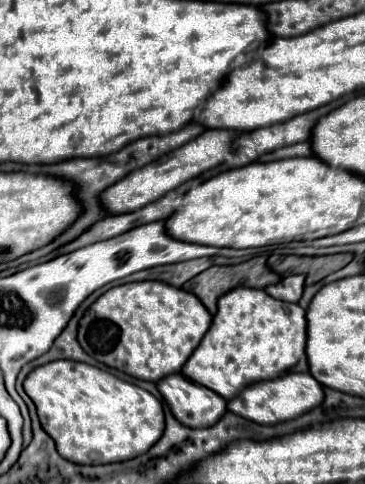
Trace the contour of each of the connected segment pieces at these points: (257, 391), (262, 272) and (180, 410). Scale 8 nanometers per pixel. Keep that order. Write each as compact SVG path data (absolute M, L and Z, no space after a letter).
M288 373L278 379L268 379L268 381L248 385L246 389L242 389L238 397L228 401L228 411L238 413L240 417L246 417L260 425L274 425L280 421L294 419L318 407L322 401L324 401L324 387L310 373Z
M254 257L240 265L214 265L200 275L196 275L186 287L188 291L194 291L200 301L208 307L208 311L216 313L216 301L232 291L234 287L260 287L266 289L272 283L278 283L282 277L268 269L266 257Z
M182 373L168 375L158 381L158 391L170 405L174 417L190 427L214 425L214 421L226 413L224 397L186 379Z

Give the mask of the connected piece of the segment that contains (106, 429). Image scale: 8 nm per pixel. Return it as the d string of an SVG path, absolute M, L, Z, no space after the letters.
M64 359L36 367L26 377L24 391L34 401L42 429L54 439L58 453L72 463L104 465L114 461L128 461L146 453L164 433L162 403L154 395L88 363Z

